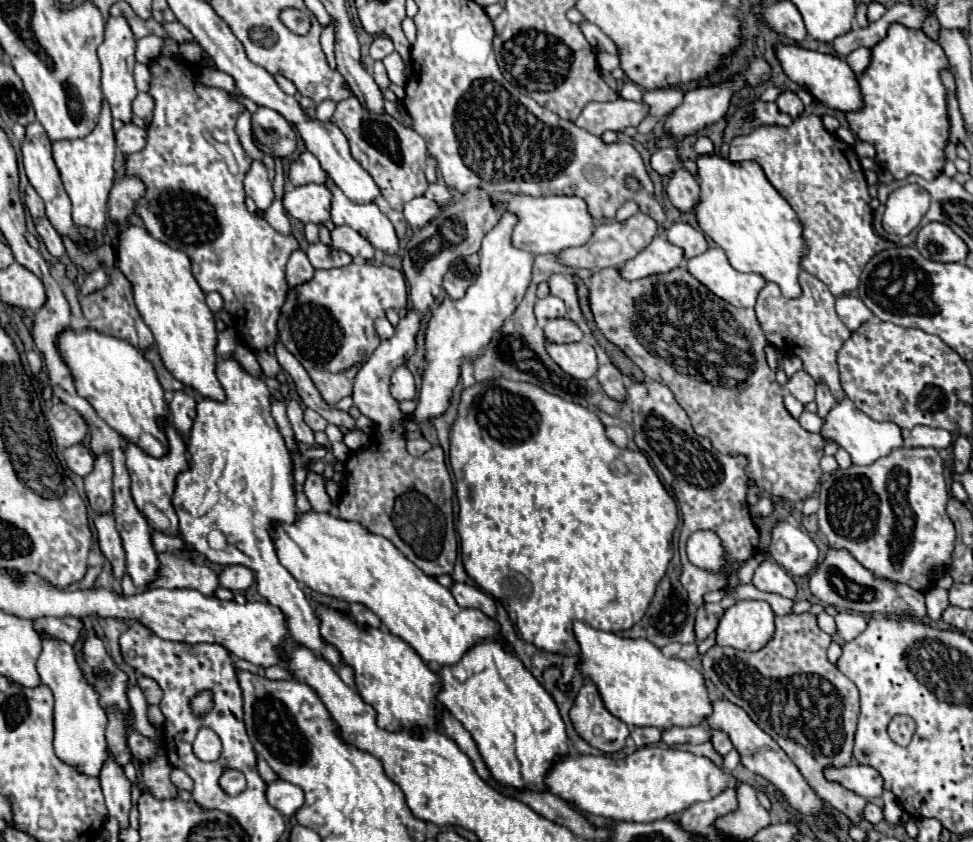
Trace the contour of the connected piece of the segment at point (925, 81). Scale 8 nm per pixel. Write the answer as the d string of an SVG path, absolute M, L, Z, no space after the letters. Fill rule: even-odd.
M898 23L872 47L872 61L860 77L862 107L848 111L846 119L852 133L876 149L874 161L890 171L894 179L918 175L932 181L942 173L944 147L950 133L946 87L940 81L944 67L948 67L948 57L938 43L922 31L912 31Z

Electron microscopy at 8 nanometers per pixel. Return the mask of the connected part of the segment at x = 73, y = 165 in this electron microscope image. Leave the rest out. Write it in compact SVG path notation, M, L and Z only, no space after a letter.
M102 101L102 113L100 121L94 127L90 135L84 139L62 139L52 143L54 161L58 165L62 183L66 193L72 201L72 219L78 227L88 227L98 233L104 233L104 221L106 221L106 203L110 185L114 183L114 157L116 157L116 145L114 145L114 129L112 129L112 115L108 101Z

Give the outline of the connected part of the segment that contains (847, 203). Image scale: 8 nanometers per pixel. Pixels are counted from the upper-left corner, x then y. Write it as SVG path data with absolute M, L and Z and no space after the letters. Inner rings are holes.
M802 115L790 127L760 127L750 135L734 137L730 143L728 159L732 159L734 163L744 159L754 159L760 163L768 181L792 205L802 221L802 235L808 249L808 253L802 257L802 267L808 273L816 275L822 283L826 283L834 297L846 295L858 287L864 263L868 263L868 259L876 255L876 251L882 251L884 247L894 247L894 243L874 235L872 209L868 205L870 193L866 193L868 185L862 167L858 169L858 155L852 147L844 145L838 137L828 133L818 115Z

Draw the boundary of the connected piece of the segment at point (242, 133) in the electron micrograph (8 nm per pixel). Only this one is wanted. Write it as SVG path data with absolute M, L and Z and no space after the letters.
M245 109L236 124L236 133L244 150L252 160L262 161L268 167L268 177L271 182L275 177L275 164L273 158L263 154L254 144L251 136L251 114Z

